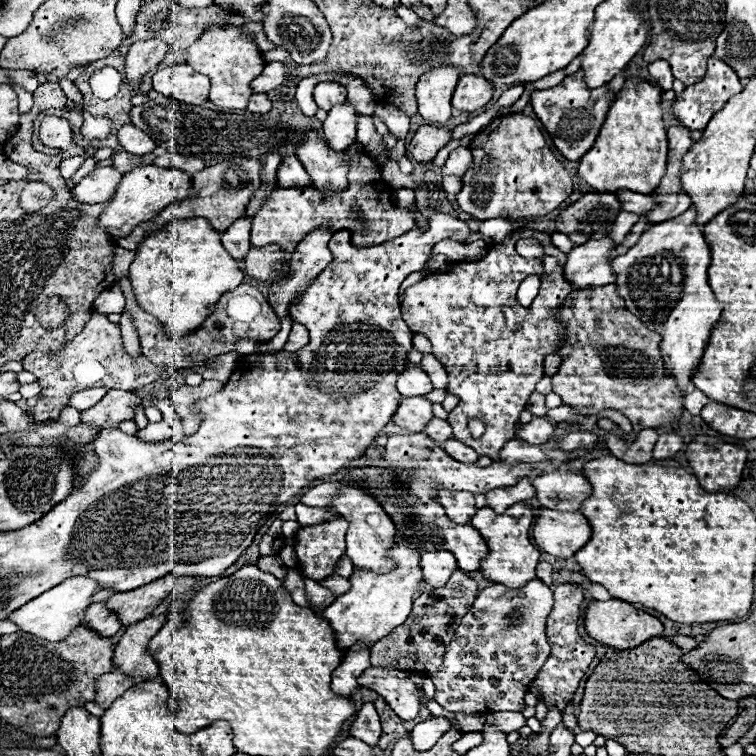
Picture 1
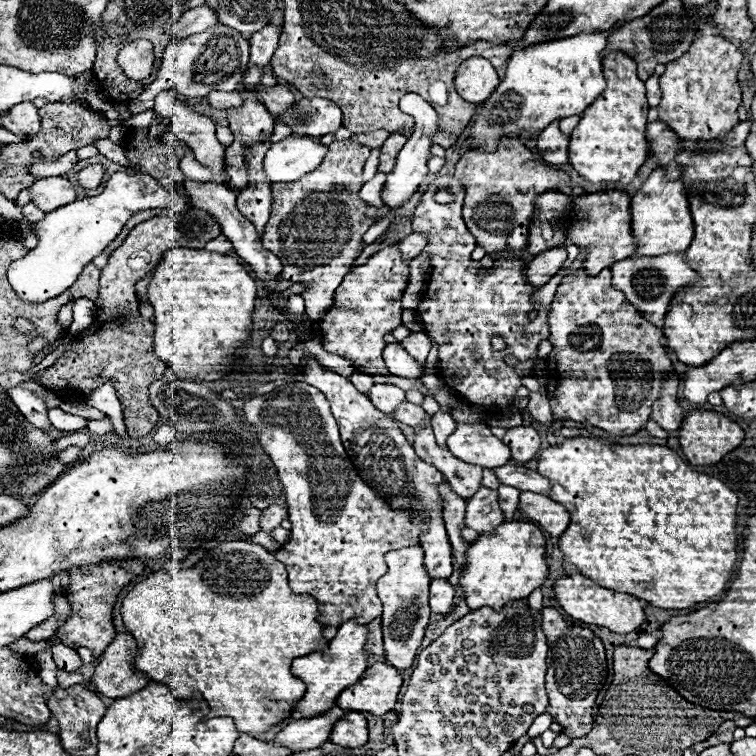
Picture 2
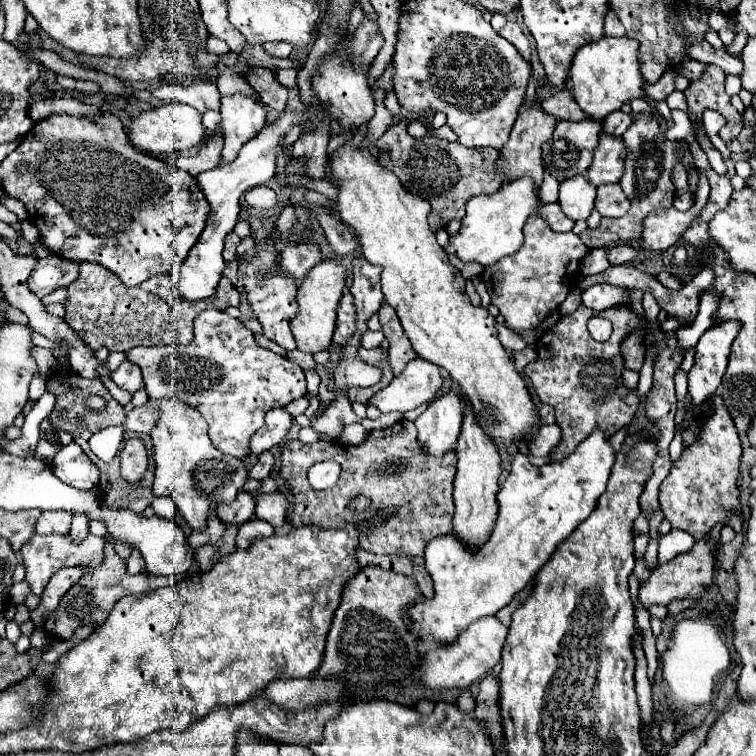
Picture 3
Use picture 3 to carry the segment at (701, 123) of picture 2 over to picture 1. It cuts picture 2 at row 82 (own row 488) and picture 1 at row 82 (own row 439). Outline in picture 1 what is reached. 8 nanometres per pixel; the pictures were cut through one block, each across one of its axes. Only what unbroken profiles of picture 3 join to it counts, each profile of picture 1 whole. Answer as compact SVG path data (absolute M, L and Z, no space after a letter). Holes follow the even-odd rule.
M710 56L710 58L708 58L708 72L706 72L706 76L704 76L700 82L688 86L682 94L676 96L676 100L674 100L676 104L672 106L672 116L674 116L676 120L680 120L680 122L682 122L686 128L690 128L690 130L704 130L706 124L710 122L710 118L712 118L718 110L722 110L724 104L726 104L732 96L736 96L738 92L742 92L742 88L744 88L744 86L740 84L736 72L734 72L728 64L724 64L722 60L718 60L716 56Z

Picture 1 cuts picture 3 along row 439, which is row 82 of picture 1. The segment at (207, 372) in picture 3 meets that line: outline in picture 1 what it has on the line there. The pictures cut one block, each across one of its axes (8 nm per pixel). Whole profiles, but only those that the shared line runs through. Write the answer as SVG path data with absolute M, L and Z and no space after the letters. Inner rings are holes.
M212 26L208 28L194 44L188 46L186 62L196 68L196 72L206 74L210 78L210 94L208 100L222 108L238 108L244 110L250 96L254 94L250 88L250 82L260 76L264 70L264 58L260 48L256 46L254 38L246 34L238 26Z

